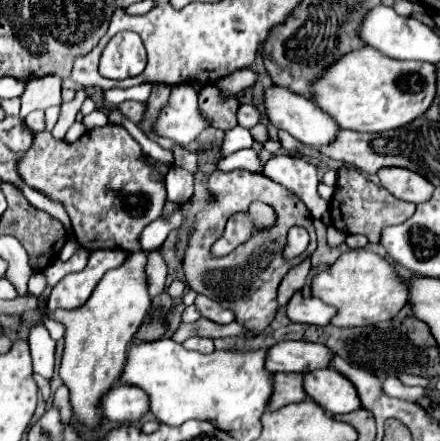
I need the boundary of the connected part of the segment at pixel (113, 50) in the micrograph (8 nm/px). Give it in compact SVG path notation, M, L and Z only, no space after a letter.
M122 31L112 37L100 59L100 73L108 79L126 79L146 67L146 51L136 33Z

